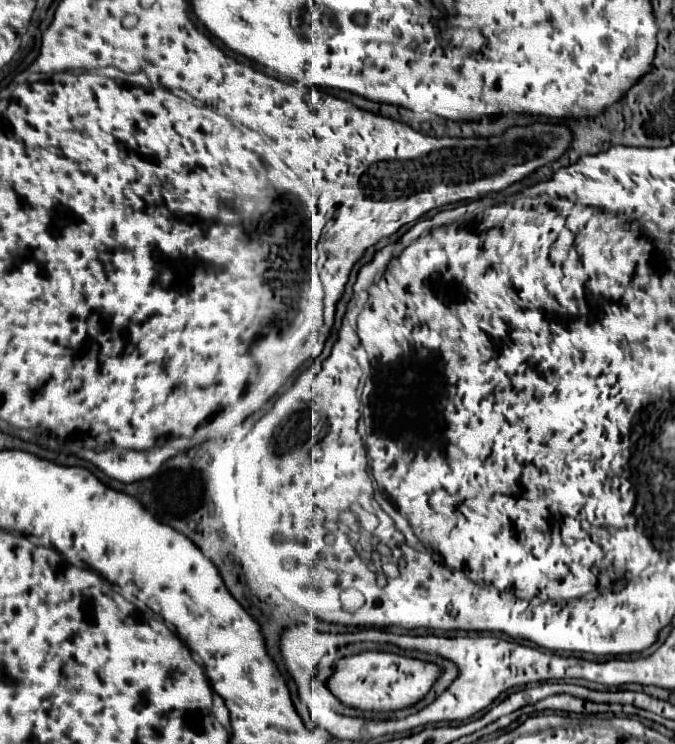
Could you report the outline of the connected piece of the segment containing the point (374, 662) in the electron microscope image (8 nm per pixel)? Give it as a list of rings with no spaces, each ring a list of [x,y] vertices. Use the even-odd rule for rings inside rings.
[[[360,653],[336,663],[336,673],[330,677],[328,687],[348,707],[366,711],[396,711],[422,699],[430,691],[438,673],[438,667],[426,661],[392,653]]]

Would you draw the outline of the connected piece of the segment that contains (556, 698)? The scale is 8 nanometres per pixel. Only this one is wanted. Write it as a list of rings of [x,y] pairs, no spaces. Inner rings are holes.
[[[552,695],[546,697],[534,705],[528,705],[522,709],[522,713],[536,713],[536,711],[544,711],[544,709],[552,709],[552,711],[568,711],[568,713],[582,713],[584,711],[584,701],[576,699],[572,695]]]

